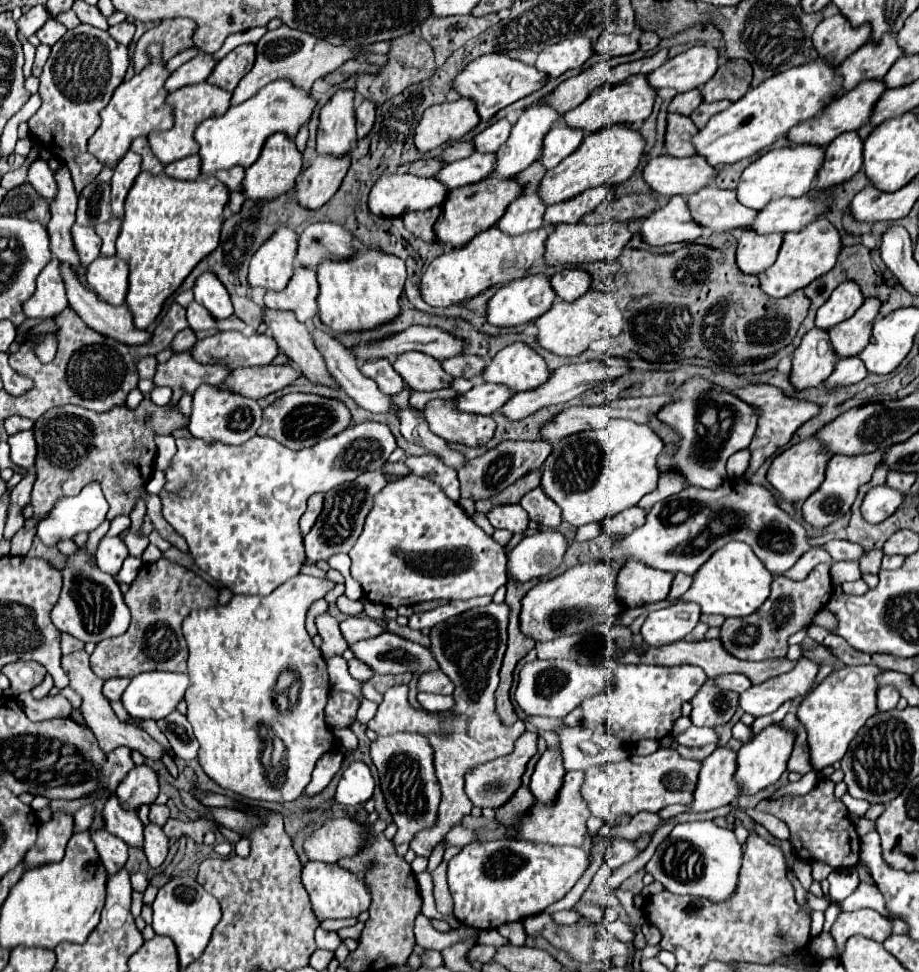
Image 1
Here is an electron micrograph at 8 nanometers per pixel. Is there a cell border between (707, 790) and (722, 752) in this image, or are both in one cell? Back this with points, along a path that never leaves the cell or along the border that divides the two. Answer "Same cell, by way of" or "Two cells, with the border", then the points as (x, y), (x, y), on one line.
Same cell, by way of (713, 785), (716, 765)

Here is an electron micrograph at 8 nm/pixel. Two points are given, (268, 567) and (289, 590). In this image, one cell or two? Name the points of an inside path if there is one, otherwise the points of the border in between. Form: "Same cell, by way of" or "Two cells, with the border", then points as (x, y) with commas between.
Two cells, with the border (234, 595), (266, 596), (274, 591), (276, 587), (282, 585), (284, 581), (293, 579), (299, 574)

